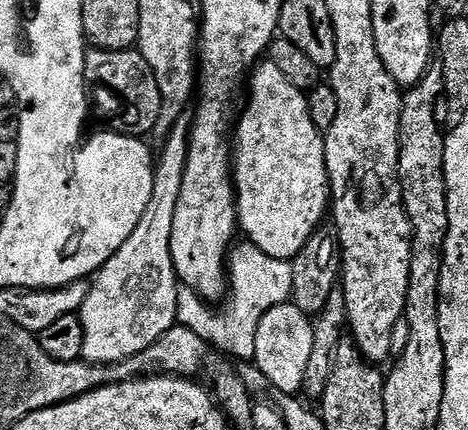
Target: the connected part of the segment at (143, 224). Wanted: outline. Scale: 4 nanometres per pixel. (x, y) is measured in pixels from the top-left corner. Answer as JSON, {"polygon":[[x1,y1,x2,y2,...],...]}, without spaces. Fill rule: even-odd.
{"polygon":[[183,113,176,119,154,159,154,193,138,220,134,233,126,237,126,245,96,272,88,288,86,301,79,309,84,330,82,359,85,363,121,363,142,349,150,349,162,333,177,326,178,280,170,253,170,237,174,229,174,209,178,209,178,193,182,193,182,177,186,171,188,136,192,133,193,116]]}

